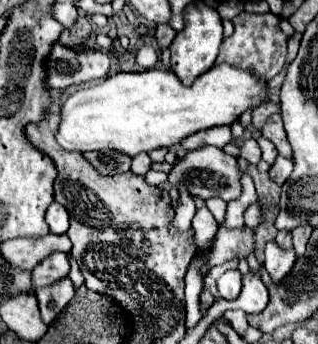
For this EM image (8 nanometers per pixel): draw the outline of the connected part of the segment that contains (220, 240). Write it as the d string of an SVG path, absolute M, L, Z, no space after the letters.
M219 227L217 231L217 241L213 241L213 257L209 257L209 267L215 267L215 265L221 265L229 259L237 259L237 255L241 253L241 257L247 257L249 251L255 249L255 231L253 229L225 229L225 227Z

